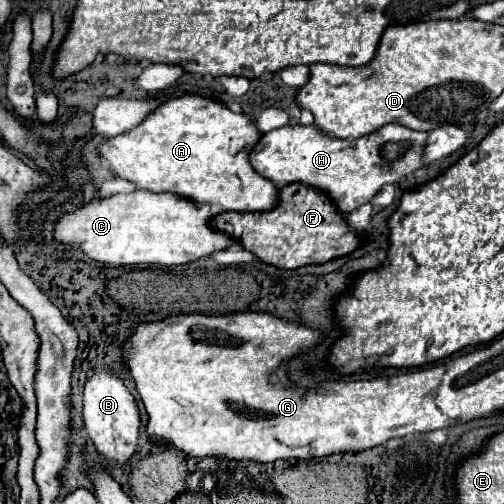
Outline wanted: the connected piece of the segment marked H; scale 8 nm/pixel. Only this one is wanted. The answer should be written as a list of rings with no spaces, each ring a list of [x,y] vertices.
[[[386,124],[356,140],[336,140],[312,126],[282,126],[260,136],[250,152],[250,166],[276,186],[300,182],[328,194],[330,202],[348,214],[370,202],[384,184],[400,182],[422,166],[422,150],[428,132],[416,132],[400,124]]]

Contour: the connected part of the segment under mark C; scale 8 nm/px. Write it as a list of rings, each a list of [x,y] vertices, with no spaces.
[[[136,190],[108,198],[94,198],[70,212],[64,212],[54,224],[54,242],[76,246],[88,258],[112,266],[178,266],[206,258],[208,254],[234,244],[230,236],[208,228],[208,220],[212,216],[214,212],[208,204],[194,204],[186,198],[178,198],[176,194]]]

